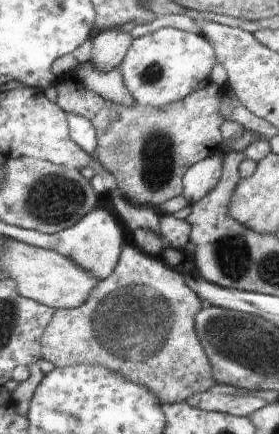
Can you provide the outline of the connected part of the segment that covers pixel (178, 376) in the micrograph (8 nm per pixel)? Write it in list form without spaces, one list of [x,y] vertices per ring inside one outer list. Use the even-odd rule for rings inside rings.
[[[125,241],[115,270],[106,279],[98,281],[98,285],[89,293],[88,298],[81,306],[69,310],[59,309],[54,311],[52,319],[49,321],[41,337],[41,360],[53,363],[55,368],[70,367],[74,364],[100,366],[107,369],[110,373],[117,376],[124,376],[125,380],[131,380],[132,383],[152,392],[152,395],[156,396],[156,399],[160,400],[161,404],[182,403],[197,392],[207,392],[211,387],[218,385],[218,382],[214,379],[214,372],[212,371],[209,359],[195,332],[195,317],[203,307],[205,307],[205,304],[185,285],[184,275],[165,264],[161,258],[142,253],[133,245],[133,241]]]

